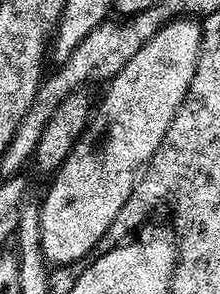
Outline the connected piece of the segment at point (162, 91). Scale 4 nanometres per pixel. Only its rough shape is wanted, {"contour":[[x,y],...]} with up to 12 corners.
{"contour":[[201,24],[108,81],[43,193],[50,265],[84,261],[185,101]]}

